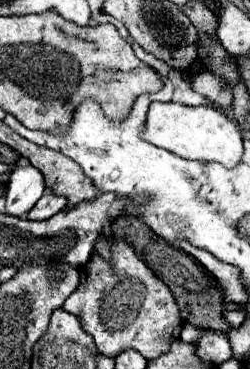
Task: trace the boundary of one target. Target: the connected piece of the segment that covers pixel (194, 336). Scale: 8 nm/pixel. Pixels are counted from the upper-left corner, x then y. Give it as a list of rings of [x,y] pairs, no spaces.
[[[188,322],[183,325],[180,339],[185,343],[194,343],[201,335],[201,328],[196,327]]]

